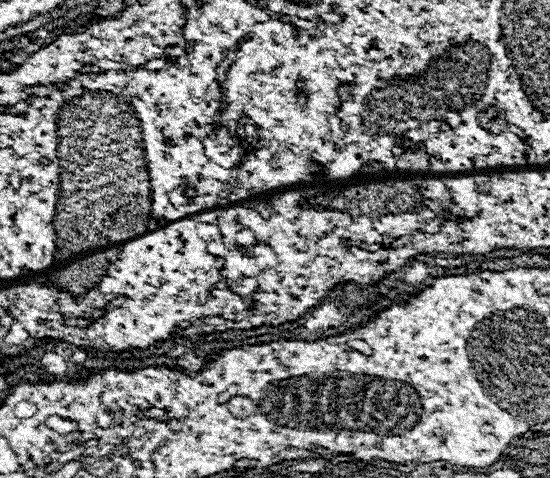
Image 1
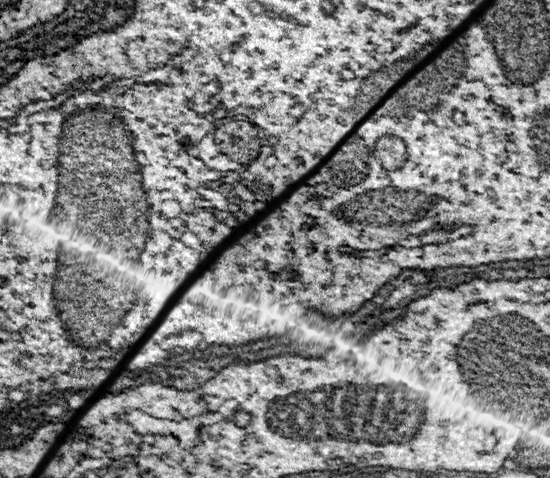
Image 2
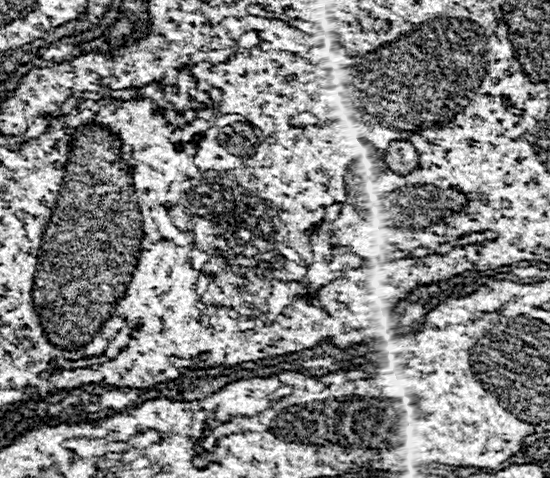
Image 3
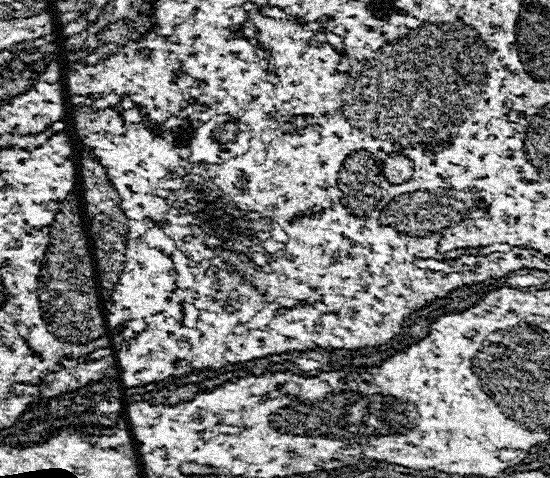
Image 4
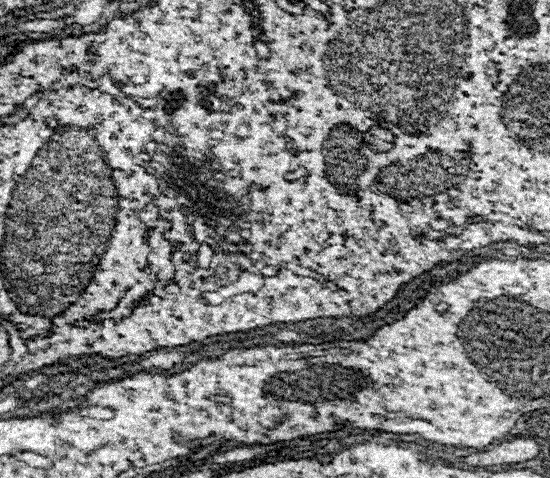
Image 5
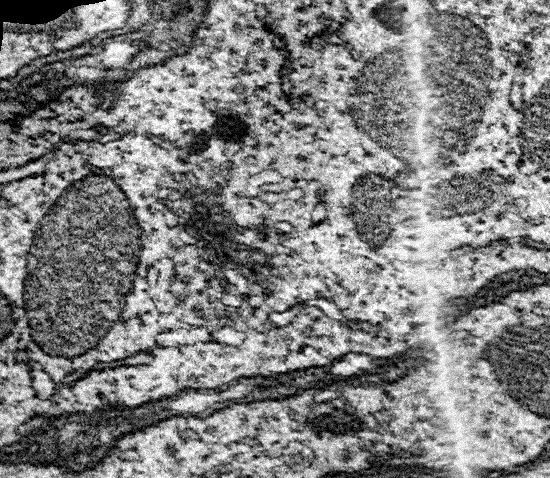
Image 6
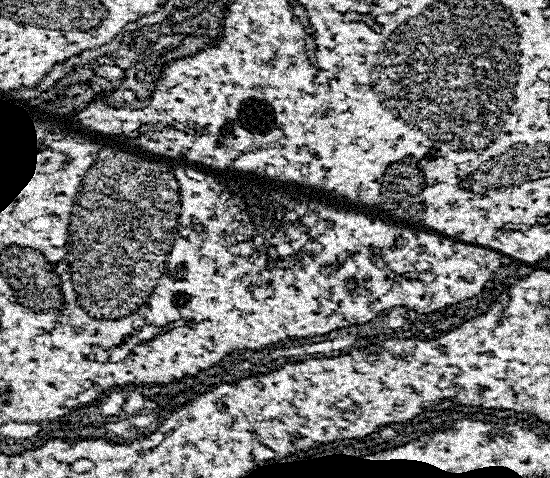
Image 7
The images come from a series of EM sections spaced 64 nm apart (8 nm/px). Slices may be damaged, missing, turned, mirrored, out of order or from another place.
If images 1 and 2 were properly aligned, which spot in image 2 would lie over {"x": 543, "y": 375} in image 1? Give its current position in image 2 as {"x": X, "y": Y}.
{"x": 531, "y": 376}

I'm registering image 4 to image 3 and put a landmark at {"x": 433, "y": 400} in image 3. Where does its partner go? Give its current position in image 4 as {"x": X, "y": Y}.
{"x": 432, "y": 407}

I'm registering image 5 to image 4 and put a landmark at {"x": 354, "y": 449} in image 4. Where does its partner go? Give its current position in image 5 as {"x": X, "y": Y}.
{"x": 333, "y": 417}

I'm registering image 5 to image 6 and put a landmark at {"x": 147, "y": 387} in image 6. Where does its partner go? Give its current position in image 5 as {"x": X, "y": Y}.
{"x": 122, "y": 347}

